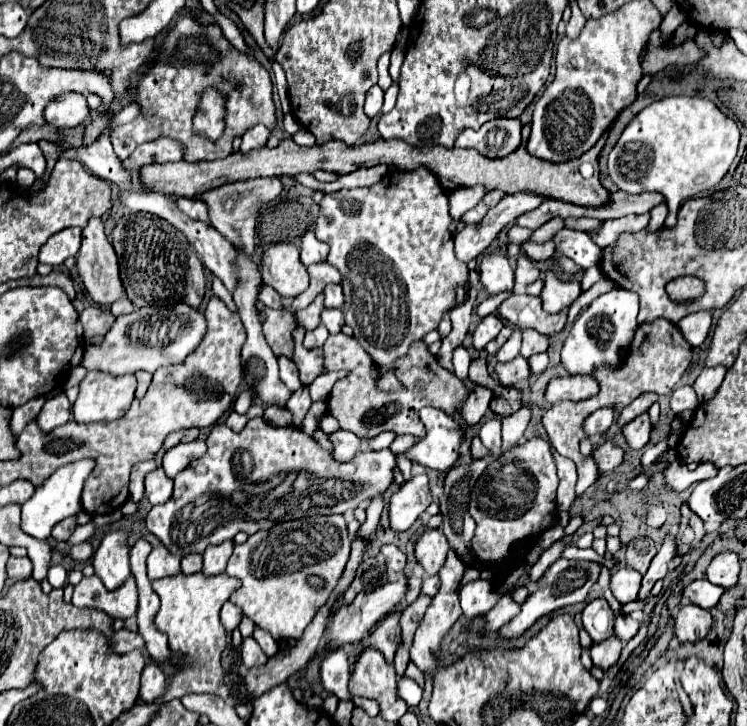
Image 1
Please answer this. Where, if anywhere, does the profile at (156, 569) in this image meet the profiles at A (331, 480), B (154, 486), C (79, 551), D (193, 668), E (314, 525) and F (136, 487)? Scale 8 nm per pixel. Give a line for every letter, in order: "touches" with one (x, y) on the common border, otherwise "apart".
A: touches (169, 550)
B: apart
C: apart
D: touches (166, 576)
E: apart
F: apart

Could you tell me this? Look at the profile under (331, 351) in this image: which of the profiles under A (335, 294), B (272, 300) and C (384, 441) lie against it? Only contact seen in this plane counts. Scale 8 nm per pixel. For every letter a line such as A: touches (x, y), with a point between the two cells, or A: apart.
A: apart
B: apart
C: touches (381, 432)

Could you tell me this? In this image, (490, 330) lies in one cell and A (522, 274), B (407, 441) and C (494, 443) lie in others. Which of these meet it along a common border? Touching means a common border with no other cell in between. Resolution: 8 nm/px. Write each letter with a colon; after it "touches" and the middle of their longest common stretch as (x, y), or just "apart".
A: apart
B: apart
C: apart

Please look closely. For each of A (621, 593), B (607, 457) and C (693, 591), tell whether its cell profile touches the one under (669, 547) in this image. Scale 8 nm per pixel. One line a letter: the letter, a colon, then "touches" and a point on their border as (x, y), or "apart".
A: touches (640, 587)
B: apart
C: apart

